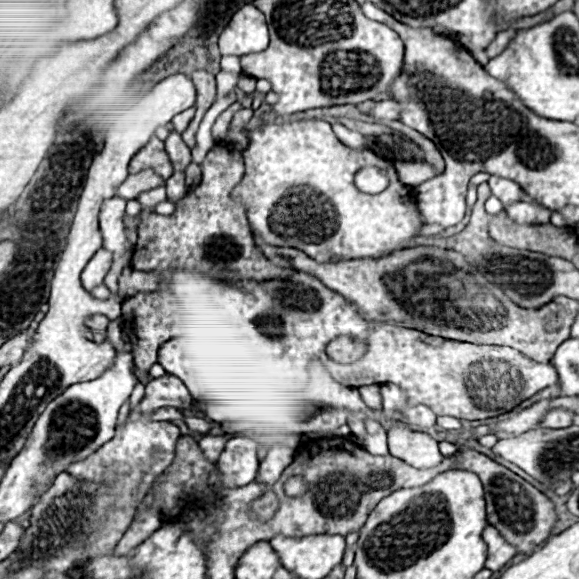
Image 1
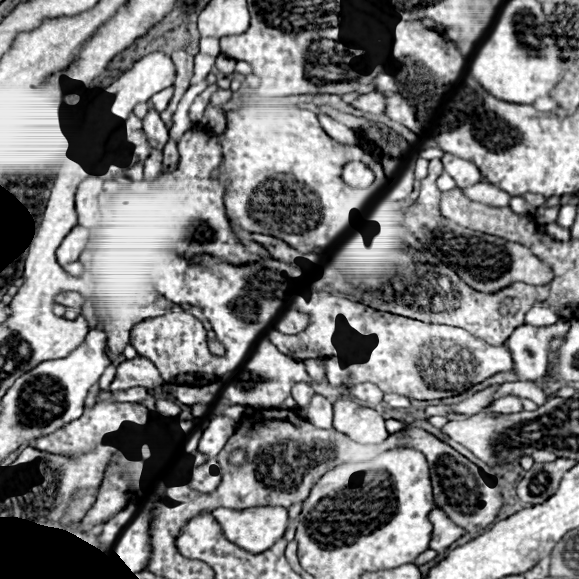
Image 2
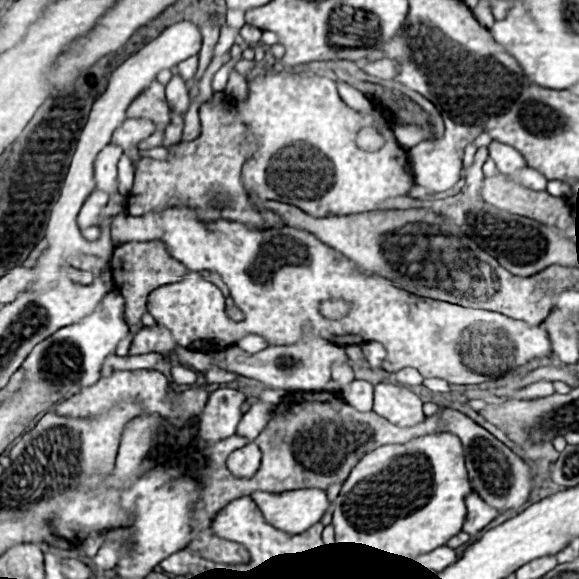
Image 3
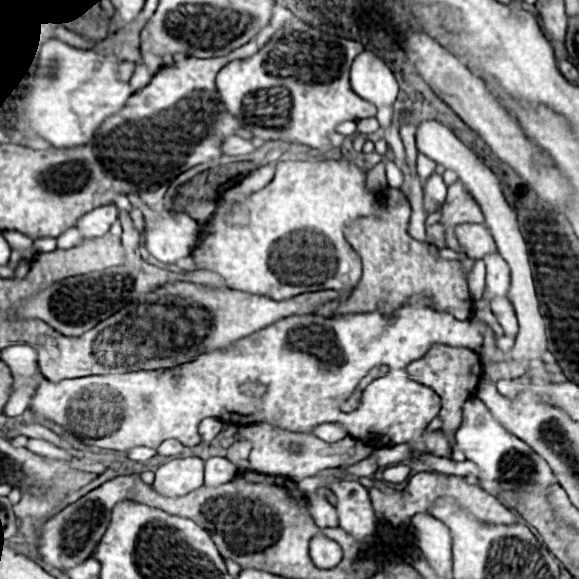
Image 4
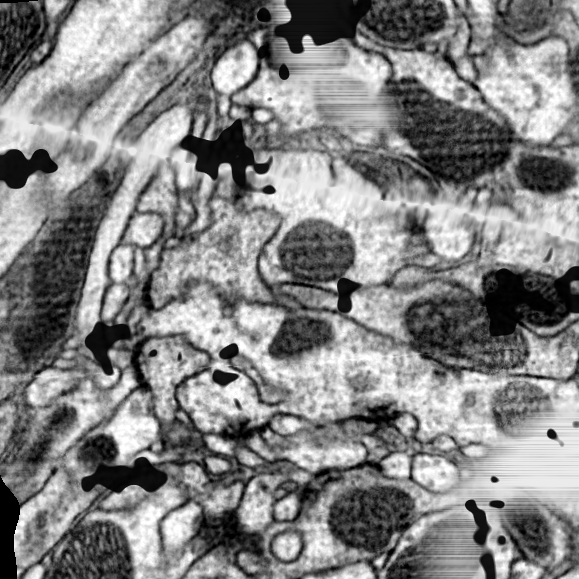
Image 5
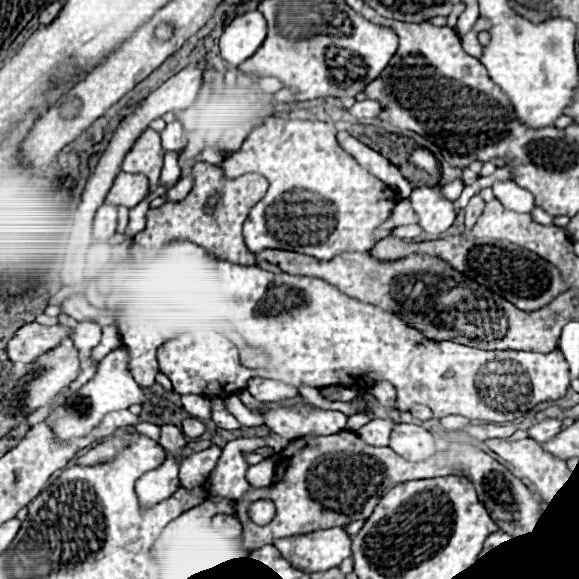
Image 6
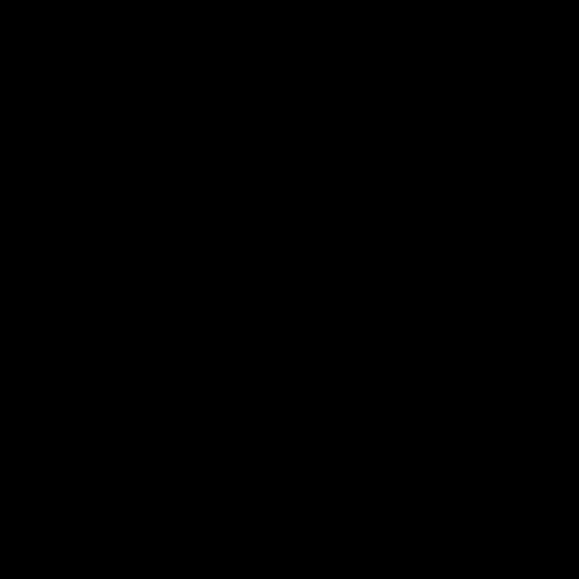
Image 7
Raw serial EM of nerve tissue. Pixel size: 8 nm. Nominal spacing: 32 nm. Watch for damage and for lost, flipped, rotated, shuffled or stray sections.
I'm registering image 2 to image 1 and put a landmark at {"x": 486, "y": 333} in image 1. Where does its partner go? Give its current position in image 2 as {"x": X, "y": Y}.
{"x": 438, "y": 313}

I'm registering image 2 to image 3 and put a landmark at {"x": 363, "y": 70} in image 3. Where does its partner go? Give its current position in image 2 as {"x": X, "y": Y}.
{"x": 347, "y": 104}

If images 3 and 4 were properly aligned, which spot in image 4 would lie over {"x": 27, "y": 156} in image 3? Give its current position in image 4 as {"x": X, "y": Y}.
{"x": 576, "y": 274}

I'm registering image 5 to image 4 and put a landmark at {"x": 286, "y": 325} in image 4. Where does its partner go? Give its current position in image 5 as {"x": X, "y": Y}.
{"x": 332, "y": 319}

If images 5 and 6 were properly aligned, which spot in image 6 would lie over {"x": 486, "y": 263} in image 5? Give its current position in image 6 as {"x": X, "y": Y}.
{"x": 471, "y": 235}

